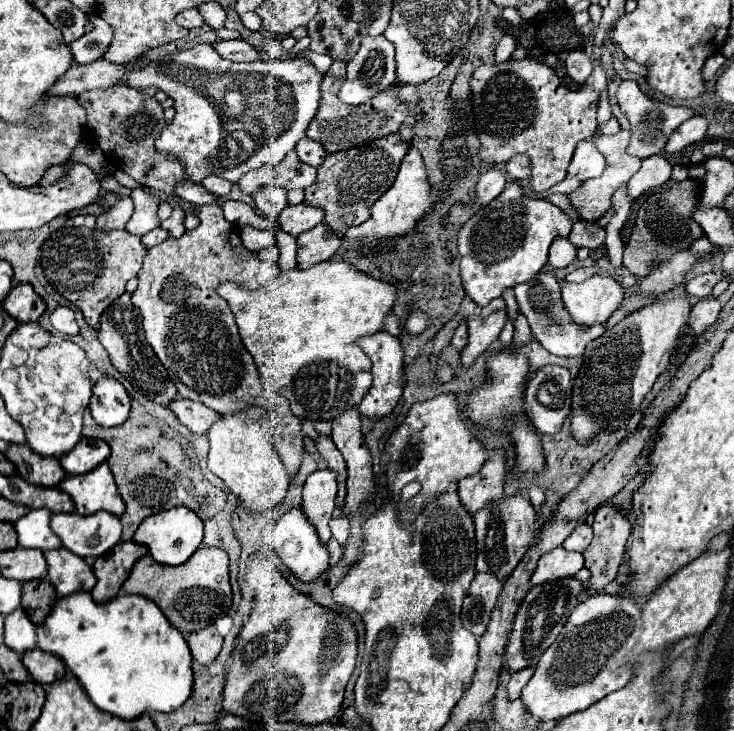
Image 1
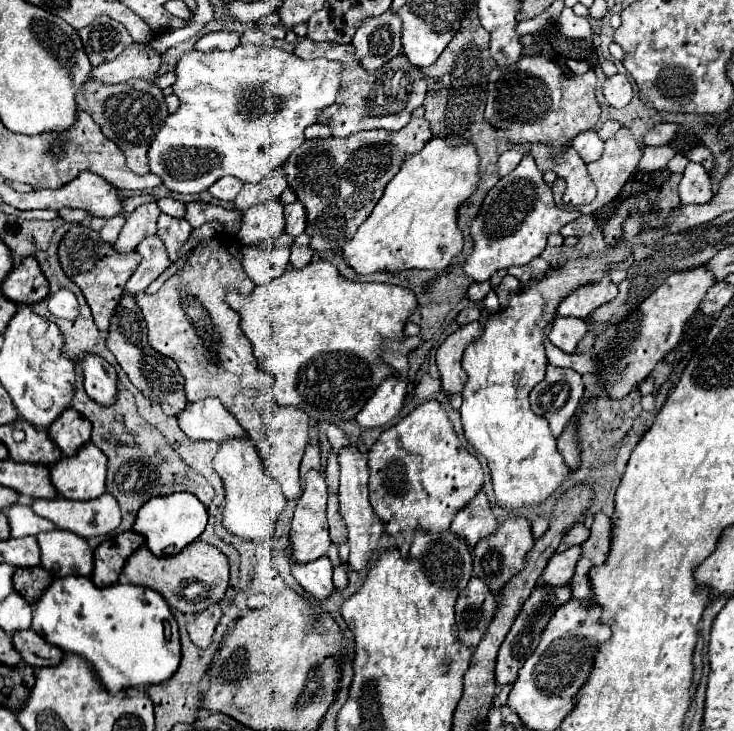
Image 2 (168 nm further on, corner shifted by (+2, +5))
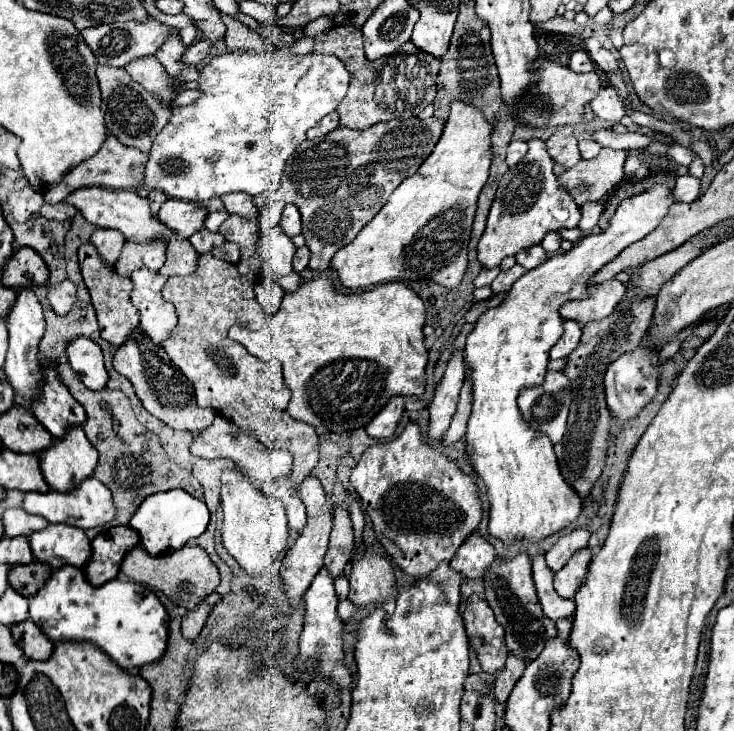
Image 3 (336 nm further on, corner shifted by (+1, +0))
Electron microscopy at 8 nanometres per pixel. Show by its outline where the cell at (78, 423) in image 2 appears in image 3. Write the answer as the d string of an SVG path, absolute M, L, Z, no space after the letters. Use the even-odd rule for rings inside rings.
M45 368L43 398L33 404L35 418L51 432L53 438L65 438L67 430L85 424L83 406L57 380L57 372Z

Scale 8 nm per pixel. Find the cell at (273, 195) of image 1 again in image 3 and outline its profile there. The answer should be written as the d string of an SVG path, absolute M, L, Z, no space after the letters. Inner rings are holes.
M275 226L259 236L257 254L265 258L265 276L275 280L285 292L293 292L301 284L299 274L291 268L295 246L281 226Z

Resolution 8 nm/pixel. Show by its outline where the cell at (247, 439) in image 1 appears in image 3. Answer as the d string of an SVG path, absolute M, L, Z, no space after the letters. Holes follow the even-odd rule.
M225 470L221 474L221 506L223 506L223 546L239 562L243 570L257 576L263 574L269 564L279 556L287 544L287 520L281 500L273 500L253 486L251 478L245 472Z

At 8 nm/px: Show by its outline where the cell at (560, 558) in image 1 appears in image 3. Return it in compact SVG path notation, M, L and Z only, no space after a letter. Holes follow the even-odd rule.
M583 548L579 552L575 552L567 564L555 572L555 592L561 598L573 598L577 588L583 584L585 576L587 576L587 566L593 558L591 548Z

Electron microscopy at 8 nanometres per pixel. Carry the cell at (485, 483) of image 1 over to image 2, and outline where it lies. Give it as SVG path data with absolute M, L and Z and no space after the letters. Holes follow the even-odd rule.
M482 491L482 495L478 495L468 507L464 507L464 511L458 511L450 531L464 539L472 551L482 539L492 535L496 527L498 527L496 517L490 509L486 493Z

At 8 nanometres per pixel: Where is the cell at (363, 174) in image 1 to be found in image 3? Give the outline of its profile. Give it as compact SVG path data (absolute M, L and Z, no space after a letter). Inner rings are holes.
M437 118L389 120L365 130L337 126L323 138L299 144L285 164L281 186L275 192L255 196L255 206L261 210L265 204L277 200L295 204L303 218L307 248L311 250L309 268L325 270L335 252L347 246L381 210L391 192L419 170L441 138L443 126Z

